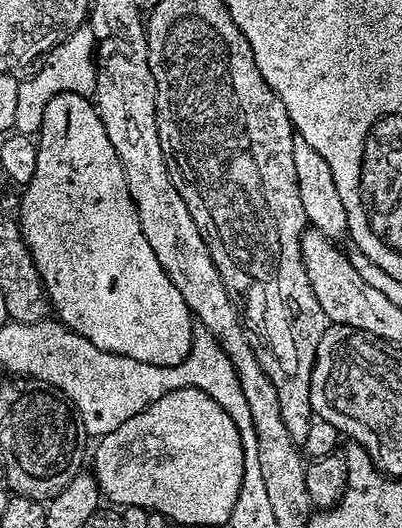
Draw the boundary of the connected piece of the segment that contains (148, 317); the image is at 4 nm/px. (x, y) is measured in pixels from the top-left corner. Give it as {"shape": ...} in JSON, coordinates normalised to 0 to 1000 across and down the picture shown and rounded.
{"shape":[[[179,174],[129,182],[129,189],[119,189],[119,205],[109,205],[109,227],[104,244],[90,256],[90,275],[95,280],[90,326],[80,341],[62,347],[57,360],[65,362],[55,367],[55,392],[47,394],[45,405],[40,398],[40,419],[52,430],[55,451],[75,473],[95,521],[104,525],[104,544],[114,549],[114,563],[124,566],[124,583],[139,597],[142,608],[152,610],[167,625],[187,625],[259,667],[318,674],[358,689],[391,693],[448,689],[448,682],[458,682],[473,665],[488,631],[488,610],[458,561],[448,561],[448,545],[438,545],[438,538],[418,530],[408,508],[398,508],[398,492],[388,492],[388,477],[378,477],[378,462],[368,462],[368,447],[358,447],[358,432],[348,432],[348,409],[318,364],[318,341],[308,341],[308,318],[299,311],[299,295],[289,295],[289,280],[279,280],[279,265],[269,265],[269,250],[259,250],[259,235],[231,191],[211,178]]]}

